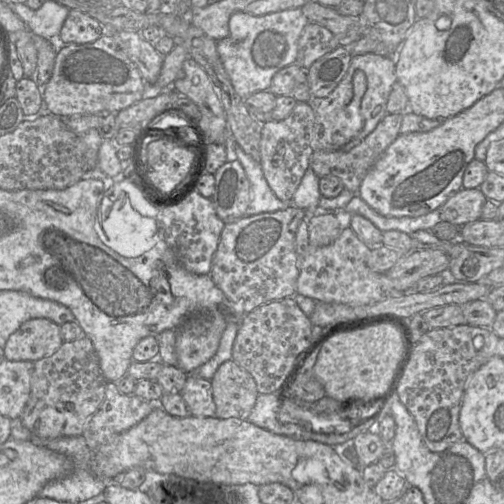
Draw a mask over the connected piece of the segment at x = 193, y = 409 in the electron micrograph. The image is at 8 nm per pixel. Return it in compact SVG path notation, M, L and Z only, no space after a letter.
M188 375L183 389L183 397L190 415L197 417L215 417L216 405L213 401L210 380Z

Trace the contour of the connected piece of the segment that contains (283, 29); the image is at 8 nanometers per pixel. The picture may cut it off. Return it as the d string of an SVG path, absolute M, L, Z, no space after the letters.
M301 8L253 16L235 12L229 19L229 35L217 41L217 51L235 92L245 100L255 92L266 91L273 76L296 62L298 41L309 23Z

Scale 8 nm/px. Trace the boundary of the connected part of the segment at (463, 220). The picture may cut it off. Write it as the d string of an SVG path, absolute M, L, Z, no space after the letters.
M462 188L439 209L440 219L458 227L481 219L482 208L487 198L479 188Z

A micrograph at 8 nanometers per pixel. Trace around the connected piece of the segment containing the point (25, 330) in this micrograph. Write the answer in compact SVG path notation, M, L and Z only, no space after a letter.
M47 318L25 321L8 338L4 359L36 362L54 354L64 342L60 327Z

